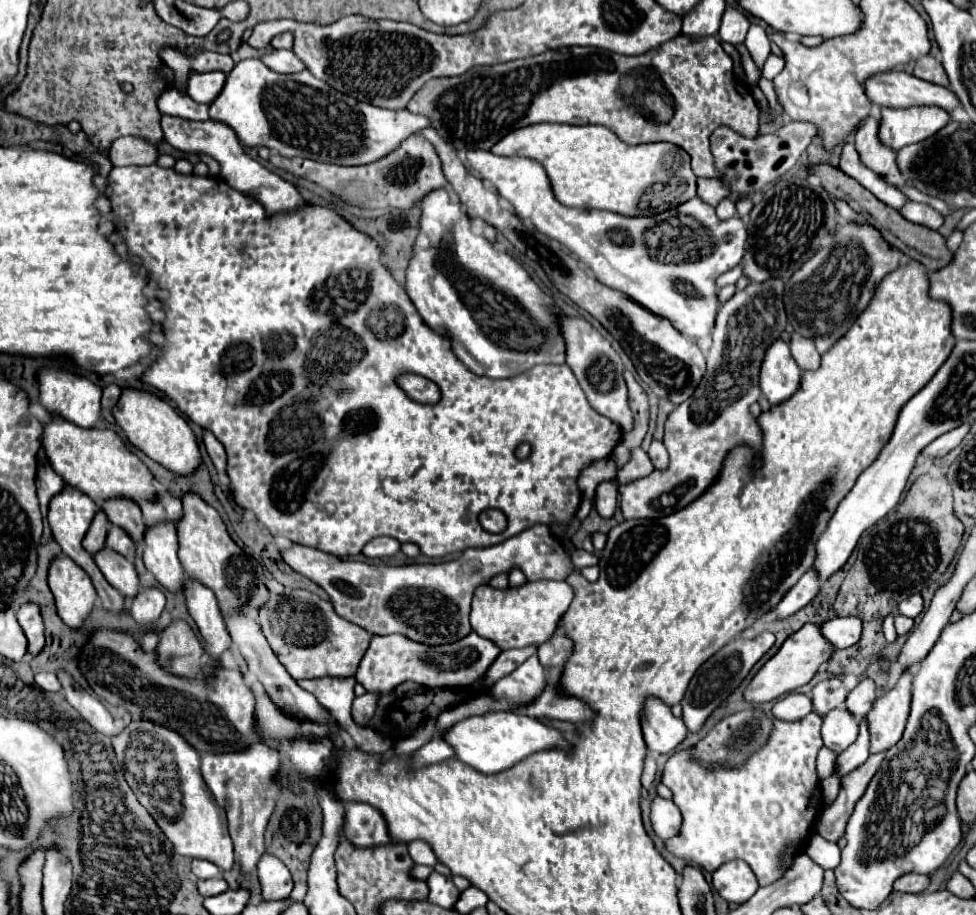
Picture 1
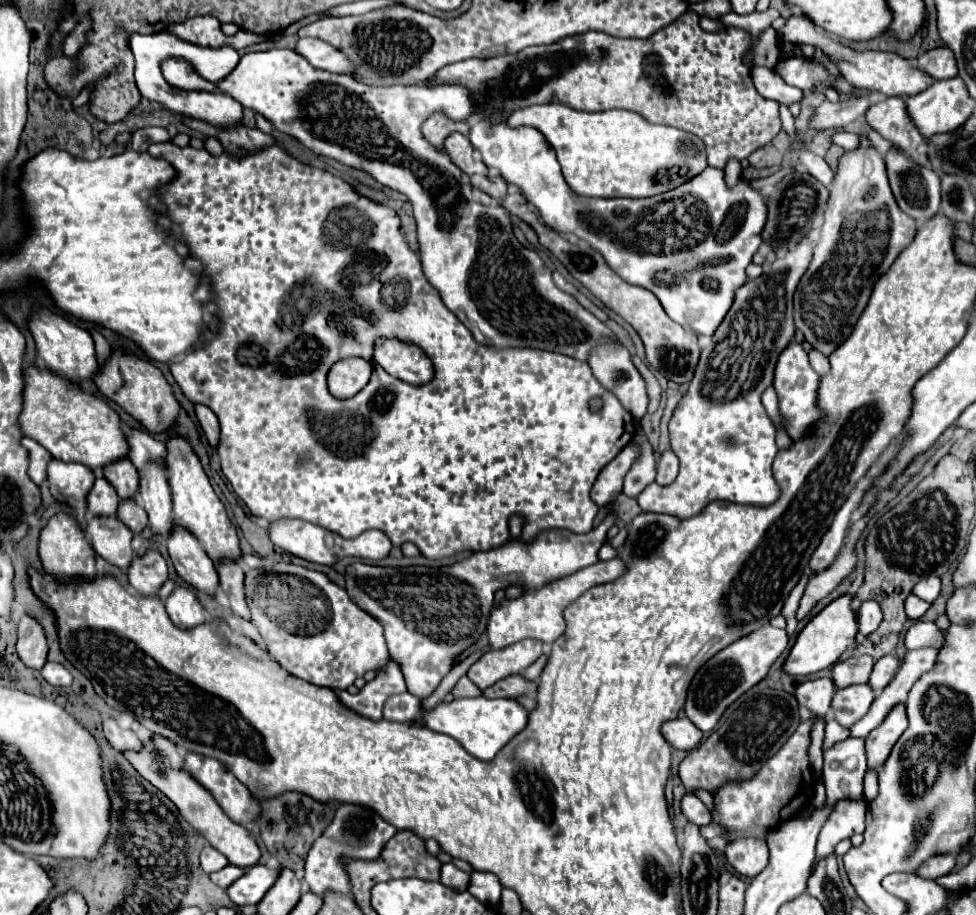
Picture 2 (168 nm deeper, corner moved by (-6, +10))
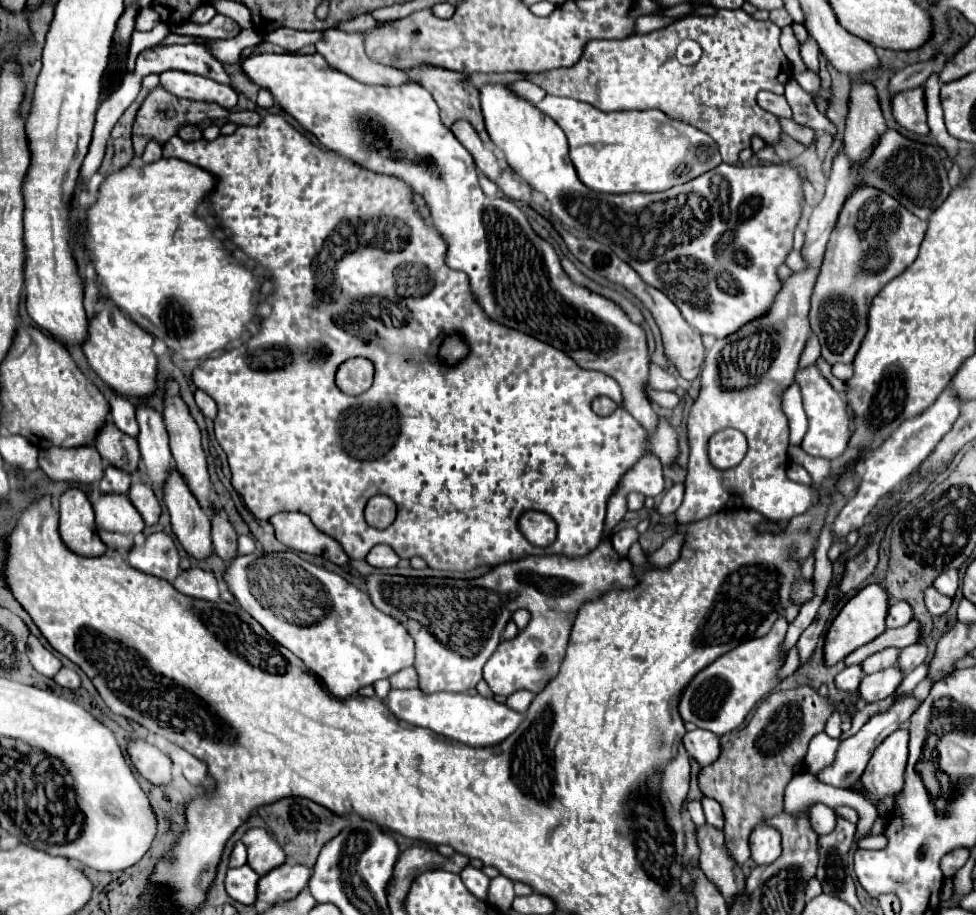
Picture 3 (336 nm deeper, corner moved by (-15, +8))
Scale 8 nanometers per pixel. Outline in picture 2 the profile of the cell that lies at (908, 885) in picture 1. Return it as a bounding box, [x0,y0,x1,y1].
[917,854,955,880]

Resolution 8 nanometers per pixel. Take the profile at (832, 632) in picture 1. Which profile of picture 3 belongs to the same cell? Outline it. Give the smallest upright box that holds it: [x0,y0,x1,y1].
[886,602,912,628]

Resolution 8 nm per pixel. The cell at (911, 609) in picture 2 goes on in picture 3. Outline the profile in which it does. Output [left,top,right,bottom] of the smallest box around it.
[924,588,952,616]

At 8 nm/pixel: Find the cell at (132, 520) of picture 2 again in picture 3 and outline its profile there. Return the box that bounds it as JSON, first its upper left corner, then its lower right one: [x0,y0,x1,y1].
[128,482,160,526]

